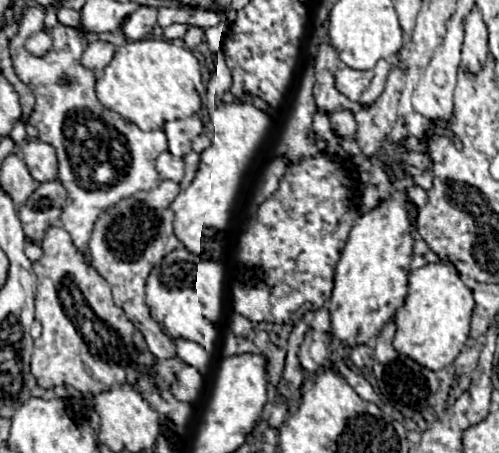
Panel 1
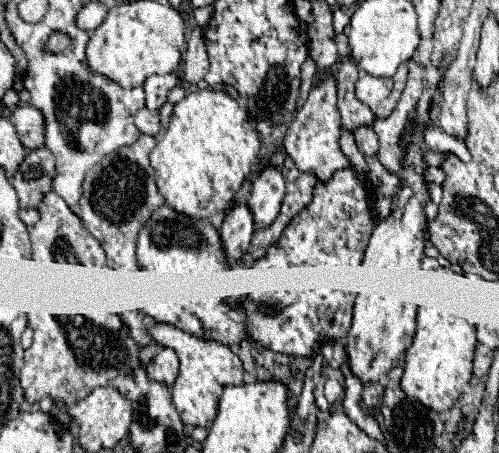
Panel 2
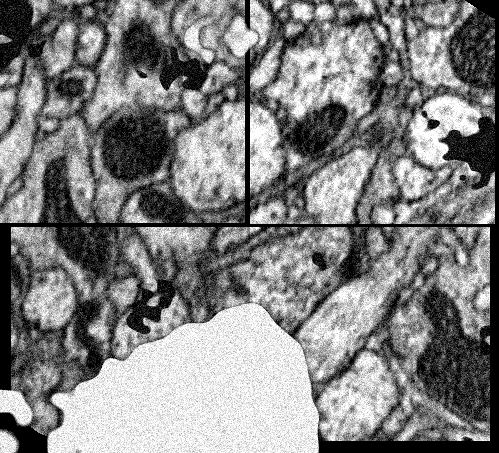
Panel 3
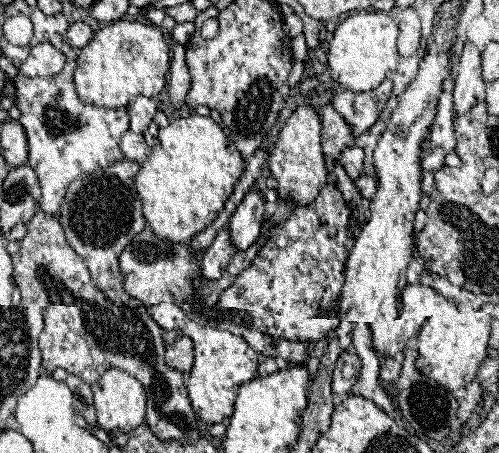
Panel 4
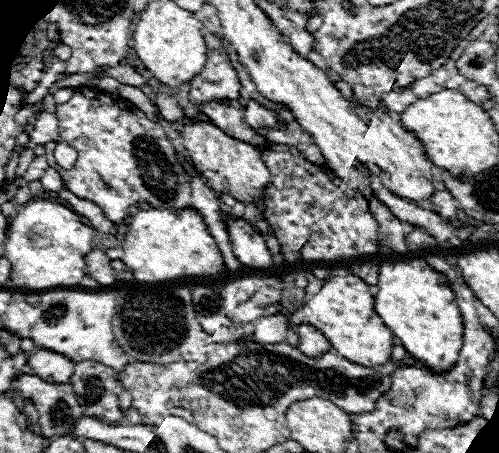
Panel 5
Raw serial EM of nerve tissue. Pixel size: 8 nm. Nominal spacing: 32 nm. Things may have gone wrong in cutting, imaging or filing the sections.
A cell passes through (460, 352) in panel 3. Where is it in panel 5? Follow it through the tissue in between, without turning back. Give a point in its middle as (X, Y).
(387, 54)

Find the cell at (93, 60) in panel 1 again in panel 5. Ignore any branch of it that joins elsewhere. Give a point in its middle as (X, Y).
(0, 271)

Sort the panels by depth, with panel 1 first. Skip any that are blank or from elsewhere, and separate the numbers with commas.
1, 2, 3, 4, 5

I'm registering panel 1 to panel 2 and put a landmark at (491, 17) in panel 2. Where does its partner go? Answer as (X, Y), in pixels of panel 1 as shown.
(474, 16)

